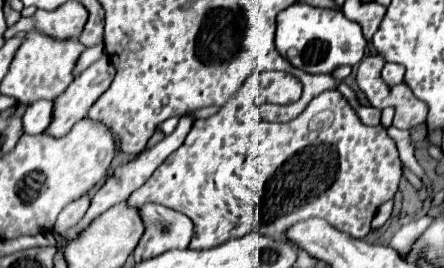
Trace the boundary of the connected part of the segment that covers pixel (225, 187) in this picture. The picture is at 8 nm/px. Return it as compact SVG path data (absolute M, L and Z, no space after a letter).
M328 90L316 96L308 108L290 122L266 122L258 116L258 108L244 94L236 94L218 114L206 120L194 120L184 144L174 150L130 198L132 208L146 202L158 202L178 210L194 220L192 250L214 248L230 238L240 238L264 224L264 234L278 242L292 244L286 232L298 220L322 218L336 230L352 238L364 238L370 232L370 222L380 204L394 198L402 178L402 162L394 140L386 136L384 126L366 126L338 90Z

